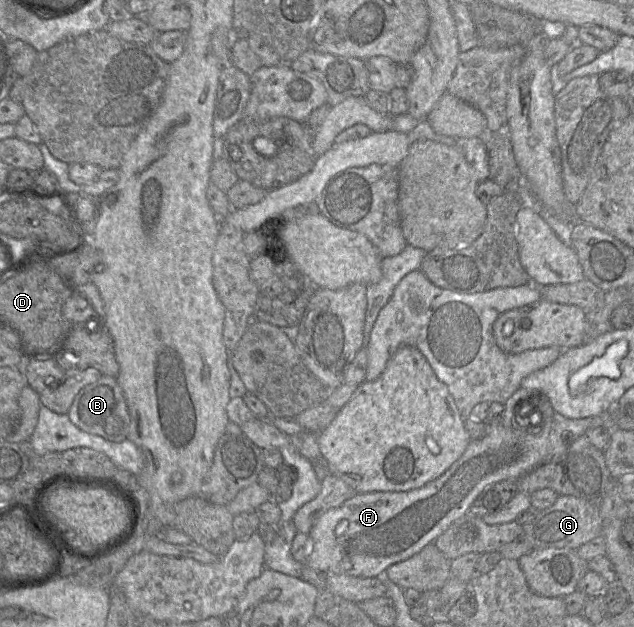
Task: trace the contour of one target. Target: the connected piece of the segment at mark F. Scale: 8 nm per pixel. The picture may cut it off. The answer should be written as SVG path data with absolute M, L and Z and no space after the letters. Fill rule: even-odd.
M531 409L528 416L523 417L521 413L518 414L519 421L522 422L524 425L528 426L538 426L543 424L543 428L540 430L539 428L531 428L528 431L521 431L513 429L503 422L499 422L496 424L491 424L487 426L486 434L478 440L471 440L467 449L463 453L463 455L455 461L450 468L448 468L443 474L441 474L438 478L427 482L425 485L414 488L408 491L385 491L385 492L370 492L370 493L358 493L352 498L345 501L339 507L334 509L330 509L325 514L323 514L311 528L310 532L308 533L313 541L313 548L310 556L307 559L307 562L304 563L311 567L312 569L319 571L323 574L333 573L333 574L346 574L356 577L363 577L363 578L374 578L374 577L383 577L387 568L395 563L405 561L408 558L414 556L419 551L421 551L425 546L429 544L433 544L434 541L444 532L446 529L457 519L462 517L466 514L472 503L476 500L479 494L490 484L495 482L499 482L505 479L519 479L521 476L525 475L526 473L530 472L537 466L549 462L553 457L558 455L564 455L571 442L580 437L584 436L586 432L590 429L609 425L610 424L610 411L603 412L597 416L581 418L581 419L569 419L566 418L556 412L553 412L553 415L545 418L544 413L538 414L535 410Z

